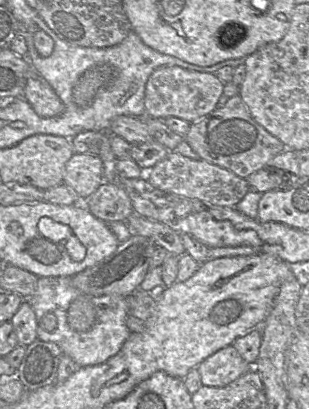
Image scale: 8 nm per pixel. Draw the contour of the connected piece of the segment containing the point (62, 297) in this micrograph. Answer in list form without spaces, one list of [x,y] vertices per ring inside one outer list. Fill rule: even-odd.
[[[40,277],[34,294],[24,299],[35,312],[37,338],[56,343],[63,354],[69,355],[79,367],[102,364],[121,349],[131,334],[126,325],[126,296],[83,293],[71,284],[71,277]],[[46,313],[53,313],[57,318],[57,327],[53,332],[44,329],[42,318]]]

